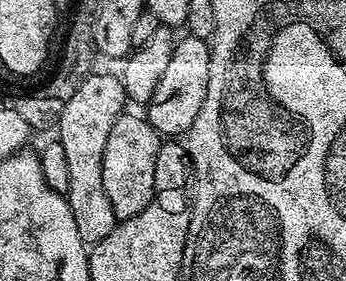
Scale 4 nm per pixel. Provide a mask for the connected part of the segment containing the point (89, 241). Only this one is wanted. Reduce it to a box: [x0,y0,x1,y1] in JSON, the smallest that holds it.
[55,73,127,245]

